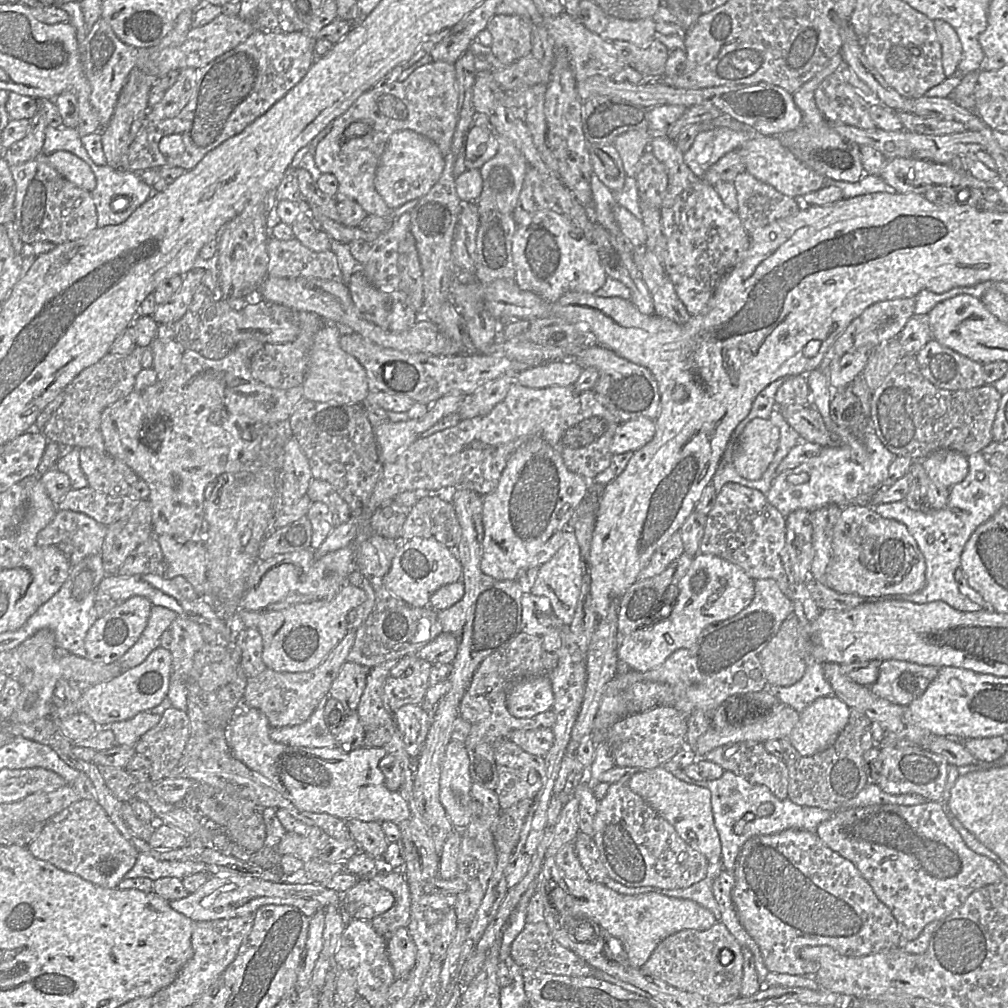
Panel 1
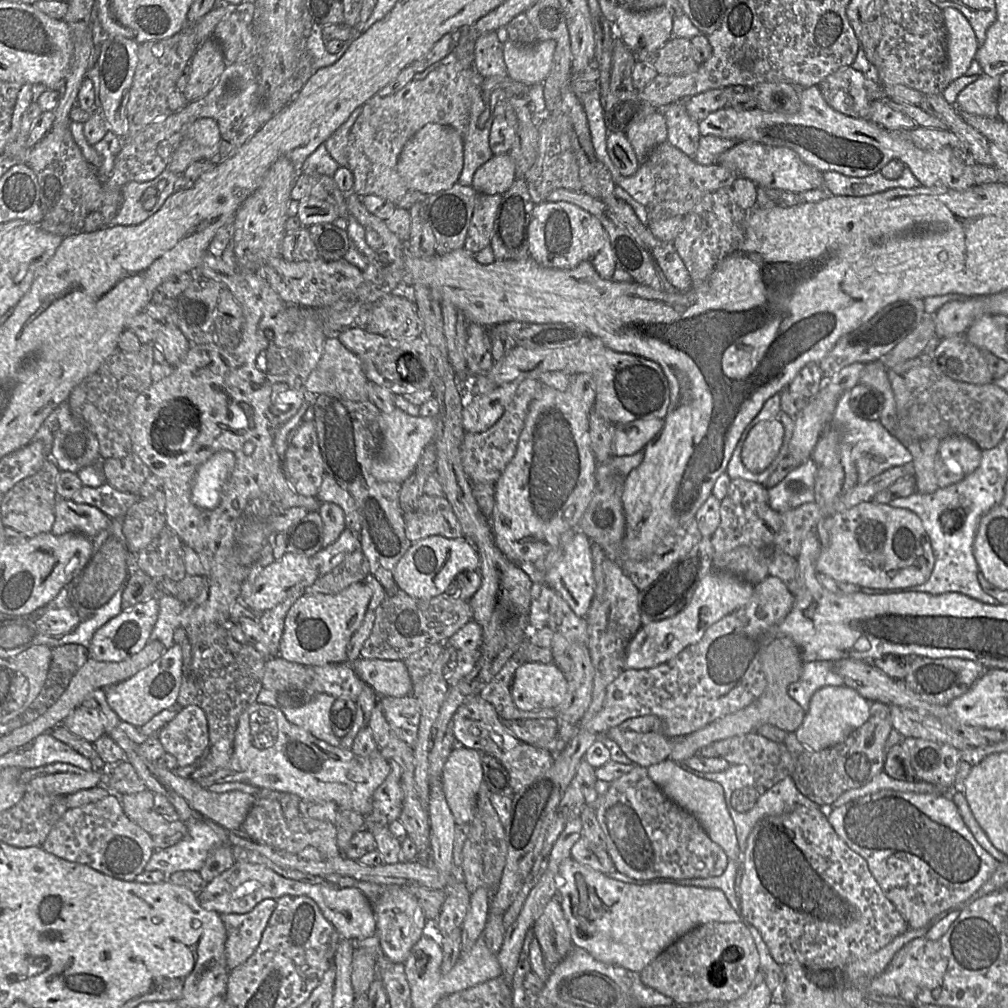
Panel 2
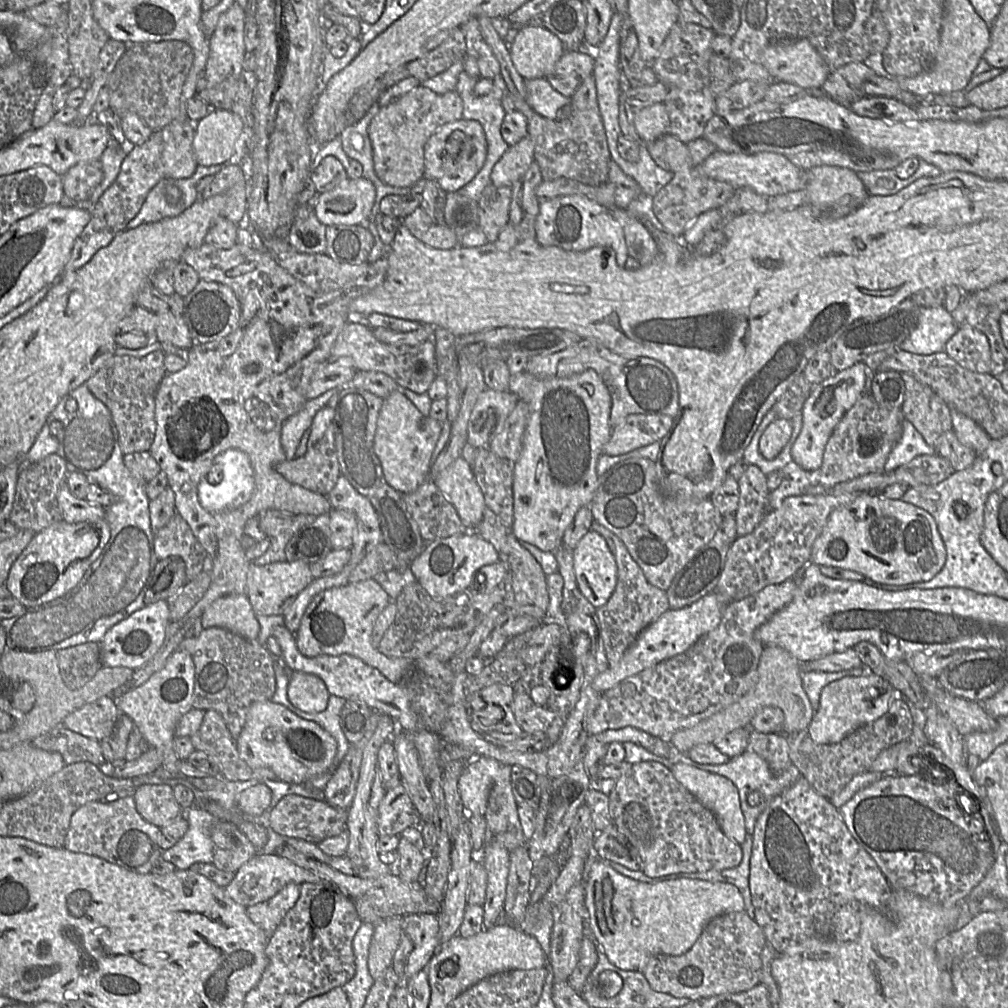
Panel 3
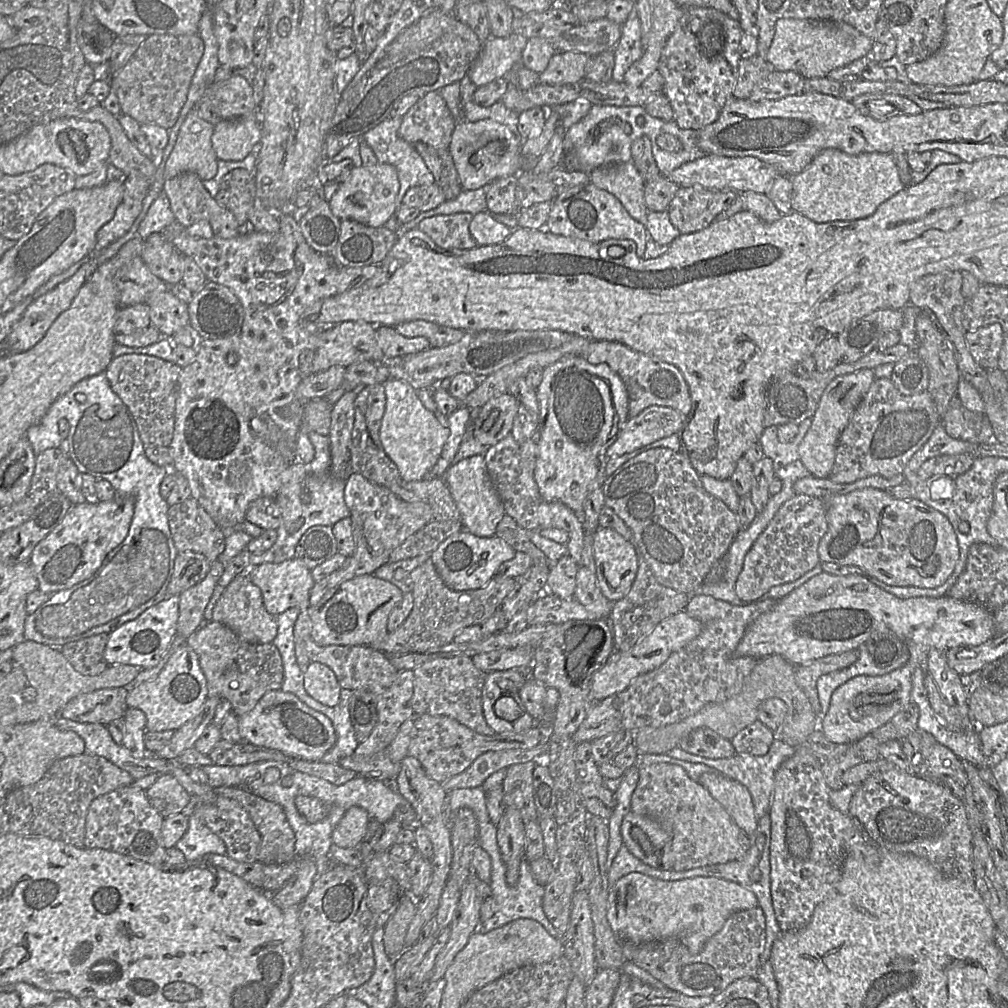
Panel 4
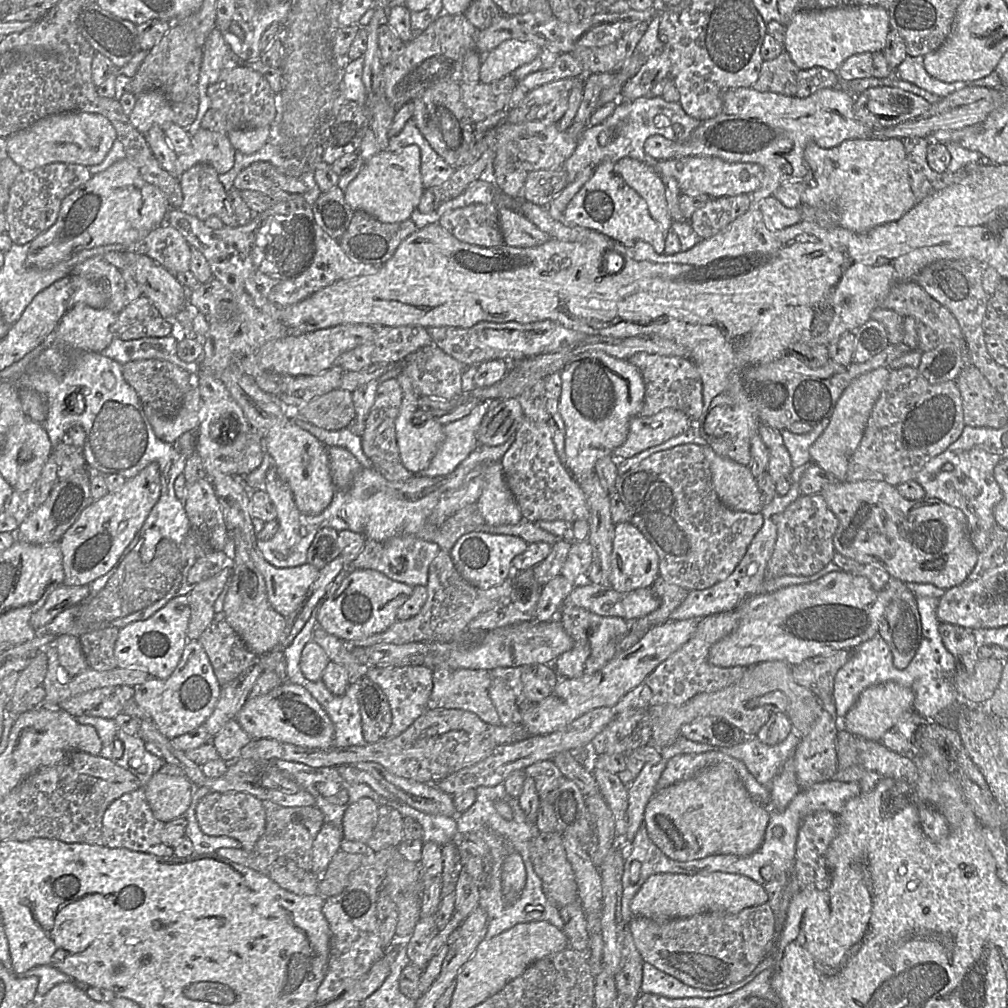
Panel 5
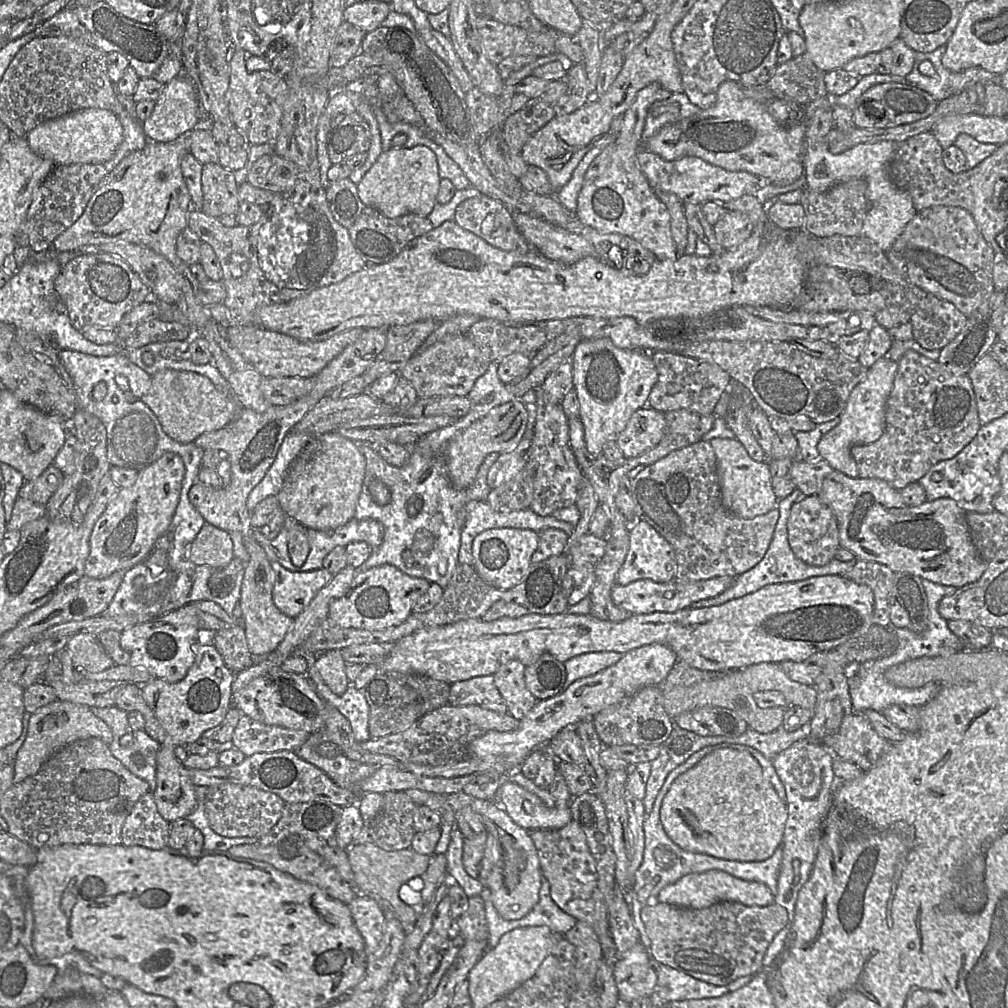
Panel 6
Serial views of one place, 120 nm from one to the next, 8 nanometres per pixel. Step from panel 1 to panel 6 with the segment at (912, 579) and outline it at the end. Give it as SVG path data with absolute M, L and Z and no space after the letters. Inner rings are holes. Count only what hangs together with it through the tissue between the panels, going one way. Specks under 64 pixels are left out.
M832 470L825 478L818 494L821 501L833 512L838 528L840 547L856 556L856 560L876 562L887 566L896 574L909 573L940 585L961 588L980 579L987 562L979 555L967 524L967 512L949 498L911 507L902 499L898 490L880 479L851 478Z

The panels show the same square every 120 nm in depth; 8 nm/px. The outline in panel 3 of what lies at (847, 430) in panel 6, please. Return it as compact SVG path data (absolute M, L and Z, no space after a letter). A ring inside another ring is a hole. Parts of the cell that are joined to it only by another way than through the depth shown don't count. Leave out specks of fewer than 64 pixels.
M858 362L833 374L821 383L813 386L805 400L801 414L803 424L799 436L791 449L792 461L806 471L819 470L823 462L825 446L844 414L867 392L868 370L865 364Z

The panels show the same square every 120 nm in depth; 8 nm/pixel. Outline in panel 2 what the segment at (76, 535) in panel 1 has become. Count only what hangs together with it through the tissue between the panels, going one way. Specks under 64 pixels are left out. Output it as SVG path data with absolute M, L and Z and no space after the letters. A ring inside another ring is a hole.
M57 497L55 509L55 522L51 529L54 535L76 532L93 538L107 529L112 522L112 519L98 508L78 504L69 499Z

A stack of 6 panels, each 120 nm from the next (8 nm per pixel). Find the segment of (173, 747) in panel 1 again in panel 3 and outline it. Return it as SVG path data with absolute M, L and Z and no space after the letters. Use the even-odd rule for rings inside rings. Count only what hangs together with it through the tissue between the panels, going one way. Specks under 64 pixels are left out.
M208 709L198 731L190 736L197 751L207 755L212 770L230 781L270 780L274 772L267 767L250 767L239 756L236 741L222 718L215 710Z

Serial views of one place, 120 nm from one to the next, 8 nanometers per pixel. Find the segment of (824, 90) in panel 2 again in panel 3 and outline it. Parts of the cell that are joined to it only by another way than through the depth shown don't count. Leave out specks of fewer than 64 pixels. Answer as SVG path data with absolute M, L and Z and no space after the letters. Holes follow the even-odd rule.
M850 62L831 70L822 89L833 101L851 106L855 100L867 97L863 95L863 85L874 75L876 75L874 70L863 62Z

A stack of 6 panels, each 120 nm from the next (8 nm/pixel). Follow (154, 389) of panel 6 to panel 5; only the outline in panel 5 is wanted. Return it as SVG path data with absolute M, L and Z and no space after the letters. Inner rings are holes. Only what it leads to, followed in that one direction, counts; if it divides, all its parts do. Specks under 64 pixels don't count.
M194 385L186 394L182 406L173 417L163 416L148 406L143 408L157 437L172 444L184 433L197 429L200 407L200 392Z

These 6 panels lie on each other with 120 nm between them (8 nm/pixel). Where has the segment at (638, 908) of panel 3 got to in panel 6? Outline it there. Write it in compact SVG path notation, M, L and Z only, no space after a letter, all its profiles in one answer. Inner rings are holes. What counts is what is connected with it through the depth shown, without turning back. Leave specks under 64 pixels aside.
M721 870L687 874L661 889L657 896L659 903L692 909L702 909L724 901L737 902L745 906L764 907L775 903L775 897L765 884L743 880Z

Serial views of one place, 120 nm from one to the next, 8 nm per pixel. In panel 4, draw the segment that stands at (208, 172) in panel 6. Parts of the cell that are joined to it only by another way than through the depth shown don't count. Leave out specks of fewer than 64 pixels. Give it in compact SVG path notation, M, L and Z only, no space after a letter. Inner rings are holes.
M193 172L179 174L173 178L166 178L162 188L167 196L176 220L188 227L199 220L207 220L215 237L233 238L239 233L239 225L234 214L217 203L214 196L205 188L204 180Z

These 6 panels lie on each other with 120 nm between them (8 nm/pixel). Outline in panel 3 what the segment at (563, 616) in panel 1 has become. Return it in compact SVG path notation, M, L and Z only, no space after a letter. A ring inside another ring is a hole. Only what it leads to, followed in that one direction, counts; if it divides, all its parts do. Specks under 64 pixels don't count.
M592 528L573 549L577 587L596 608L603 606L617 583L617 564L602 535Z

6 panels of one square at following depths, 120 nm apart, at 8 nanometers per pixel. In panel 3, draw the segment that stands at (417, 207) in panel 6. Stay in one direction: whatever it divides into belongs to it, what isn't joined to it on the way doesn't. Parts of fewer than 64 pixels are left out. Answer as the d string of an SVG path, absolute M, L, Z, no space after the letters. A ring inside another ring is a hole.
M363 176L342 179L334 188L318 192L317 202L312 207L315 215L326 226L331 225L361 225L367 227L376 200L376 188L372 182Z

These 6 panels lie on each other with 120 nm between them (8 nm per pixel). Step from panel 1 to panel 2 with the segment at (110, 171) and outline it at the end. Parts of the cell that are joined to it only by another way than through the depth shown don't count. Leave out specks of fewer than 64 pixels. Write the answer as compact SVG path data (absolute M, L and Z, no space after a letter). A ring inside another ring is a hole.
M166 169L152 180L132 181L124 185L123 202L111 225L139 224L158 211L166 199L178 191L174 184L168 183L160 199L156 201L158 184L163 180L167 182Z

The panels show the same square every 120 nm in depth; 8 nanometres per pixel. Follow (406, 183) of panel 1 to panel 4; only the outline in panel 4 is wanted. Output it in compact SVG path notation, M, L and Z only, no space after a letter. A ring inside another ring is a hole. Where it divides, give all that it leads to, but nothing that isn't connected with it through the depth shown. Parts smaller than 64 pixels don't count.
M492 120L456 122L448 150L453 158L461 188L473 190L493 182L497 178L519 174L522 170L521 146L517 133L508 126Z

